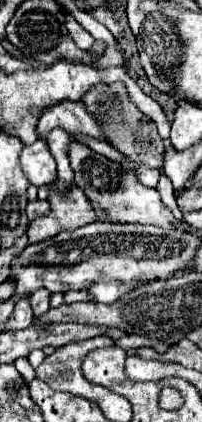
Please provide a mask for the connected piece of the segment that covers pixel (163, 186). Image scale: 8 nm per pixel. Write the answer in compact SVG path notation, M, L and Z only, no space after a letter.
M163 174L160 177L159 184L155 186L161 195L161 200L169 208L169 210L173 213L174 217L178 220L183 219L183 215L181 210L179 209L176 199L173 192L173 186L171 186L171 180Z

